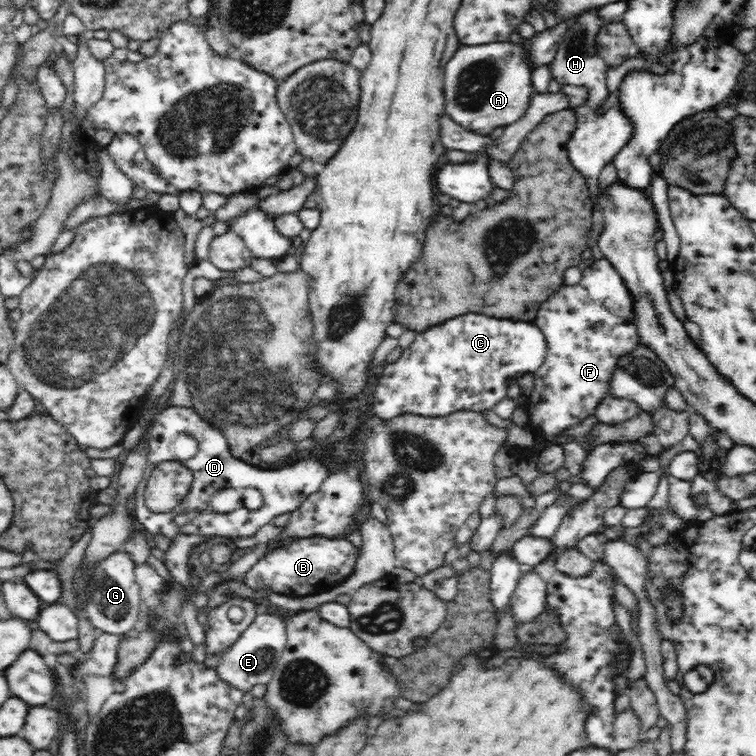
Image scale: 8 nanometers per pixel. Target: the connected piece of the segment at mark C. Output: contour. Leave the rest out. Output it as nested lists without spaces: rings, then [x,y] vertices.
[[[464,313],[442,321],[440,324],[416,333],[412,345],[404,349],[402,356],[393,363],[385,364],[374,390],[371,404],[374,416],[390,420],[410,413],[424,417],[440,417],[456,411],[483,412],[492,409],[507,395],[504,386],[522,374],[536,372],[547,357],[549,346],[541,328],[534,322],[510,320],[485,313]]]

